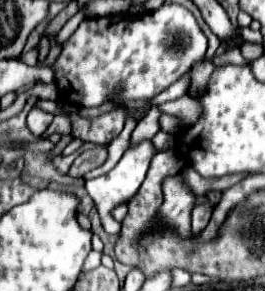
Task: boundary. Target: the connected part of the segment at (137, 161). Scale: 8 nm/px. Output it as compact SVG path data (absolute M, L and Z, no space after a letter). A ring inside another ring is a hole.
M145 140L145 142L137 144L137 146L127 148L123 158L117 162L117 166L111 172L107 172L103 176L97 176L97 178L91 178L91 180L85 182L85 188L87 188L89 196L93 198L93 202L95 202L95 208L99 210L102 226L105 232L109 232L109 235L115 235L121 230L121 224L111 217L113 208L117 208L119 204L127 202L129 198L133 198L137 194L139 186L145 180L145 174L147 174L147 168L149 168L149 162L151 162L153 154L155 154L153 144L149 140Z

